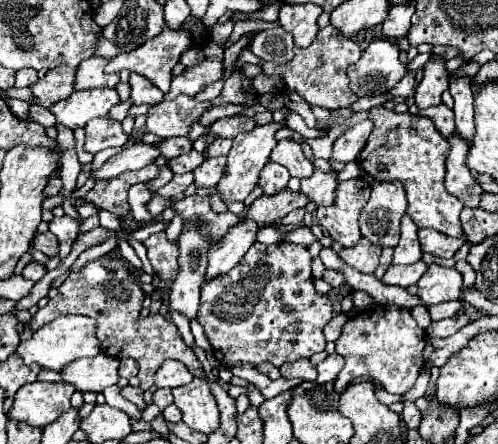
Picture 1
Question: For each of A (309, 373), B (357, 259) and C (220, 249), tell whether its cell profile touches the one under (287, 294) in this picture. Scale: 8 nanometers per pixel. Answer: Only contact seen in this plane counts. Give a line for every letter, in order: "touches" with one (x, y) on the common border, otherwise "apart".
A: touches (293, 361)
B: apart
C: touches (234, 266)

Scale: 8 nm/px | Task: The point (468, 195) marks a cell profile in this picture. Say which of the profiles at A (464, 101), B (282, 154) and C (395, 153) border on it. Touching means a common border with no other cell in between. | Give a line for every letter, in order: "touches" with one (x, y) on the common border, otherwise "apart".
A: touches (461, 137)
B: apart
C: touches (445, 175)

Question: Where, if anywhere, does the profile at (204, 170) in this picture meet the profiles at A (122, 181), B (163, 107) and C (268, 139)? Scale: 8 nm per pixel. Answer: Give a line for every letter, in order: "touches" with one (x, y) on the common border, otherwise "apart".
A: apart
B: apart
C: touches (223, 171)

